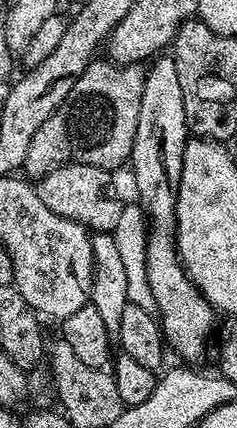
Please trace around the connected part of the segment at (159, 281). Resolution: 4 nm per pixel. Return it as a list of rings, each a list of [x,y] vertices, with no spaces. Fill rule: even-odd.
[[[161,53],[147,64],[142,85],[142,105],[138,109],[138,129],[134,133],[132,146],[132,179],[136,182],[136,191],[140,194],[138,203],[147,216],[148,244],[146,245],[146,277],[149,279],[150,291],[156,302],[156,311],[160,329],[164,332],[164,341],[181,355],[183,362],[196,365],[208,347],[208,338],[213,338],[212,322],[218,318],[204,296],[188,278],[180,257],[176,253],[176,198],[182,177],[182,157],[184,147],[188,144],[190,132],[186,121],[186,105],[182,105],[182,85],[178,82],[178,65],[174,65],[171,54]]]

